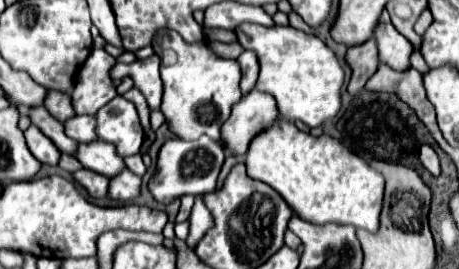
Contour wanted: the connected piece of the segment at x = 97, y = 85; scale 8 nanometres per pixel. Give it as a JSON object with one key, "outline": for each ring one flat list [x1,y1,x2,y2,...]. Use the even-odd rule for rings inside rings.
{"outline":[[93,50,85,64,81,66,81,80,73,88,71,98,77,114,97,114,99,108,109,104,117,90,111,84,109,68,115,64,115,58,105,50]]}

